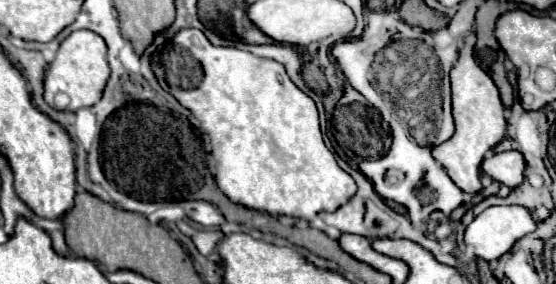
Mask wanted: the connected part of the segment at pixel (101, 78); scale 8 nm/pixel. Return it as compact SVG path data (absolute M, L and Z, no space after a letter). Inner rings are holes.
M74 31L60 43L56 59L50 63L44 81L44 101L58 111L78 111L82 107L92 107L100 101L102 91L108 83L110 67L106 61L106 43L94 31ZM64 95L66 105L56 105L56 99Z

